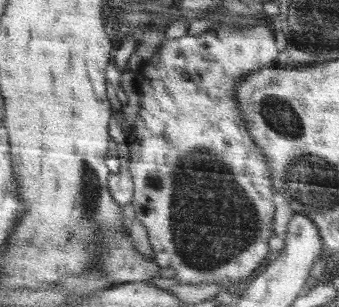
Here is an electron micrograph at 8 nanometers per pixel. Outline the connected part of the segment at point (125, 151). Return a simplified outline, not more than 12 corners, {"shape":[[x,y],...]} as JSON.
{"shape":[[119,145],[121,171],[111,173],[107,187],[121,207],[133,203],[133,153]]}

